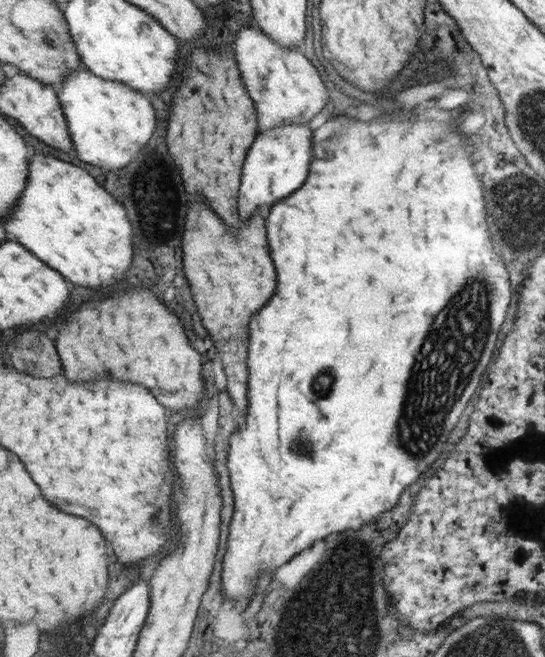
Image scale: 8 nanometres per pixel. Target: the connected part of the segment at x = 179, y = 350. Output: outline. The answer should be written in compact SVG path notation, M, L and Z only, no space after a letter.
M132 288L130 292L124 290L110 298L96 300L94 304L84 304L80 310L74 310L68 316L62 334L59 334L58 338L60 342L57 342L57 347L62 354L66 374L68 378L74 378L74 382L90 382L94 378L100 378L102 374L104 374L102 378L138 382L142 386L150 386L150 390L154 390L154 394L162 398L162 404L172 412L196 410L206 394L200 354L188 344L182 324L174 318L174 314L168 312L168 308L150 290Z

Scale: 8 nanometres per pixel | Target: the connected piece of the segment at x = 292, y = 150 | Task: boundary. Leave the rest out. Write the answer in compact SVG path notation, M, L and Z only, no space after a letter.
M285 122L282 126L258 133L253 145L254 150L249 150L250 158L245 158L246 170L241 170L243 224L255 213L262 213L266 218L274 205L297 193L301 188L309 173L309 162L312 160L313 134L309 122Z

